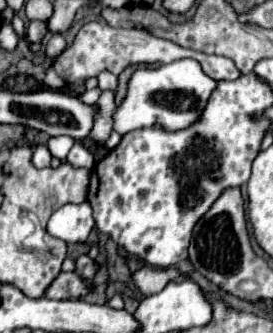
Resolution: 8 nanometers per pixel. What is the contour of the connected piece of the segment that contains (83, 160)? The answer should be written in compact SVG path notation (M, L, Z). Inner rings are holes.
M75 143L67 155L67 161L73 165L73 167L85 167L85 169L91 169L95 165L95 159L93 155L81 145L81 143Z

